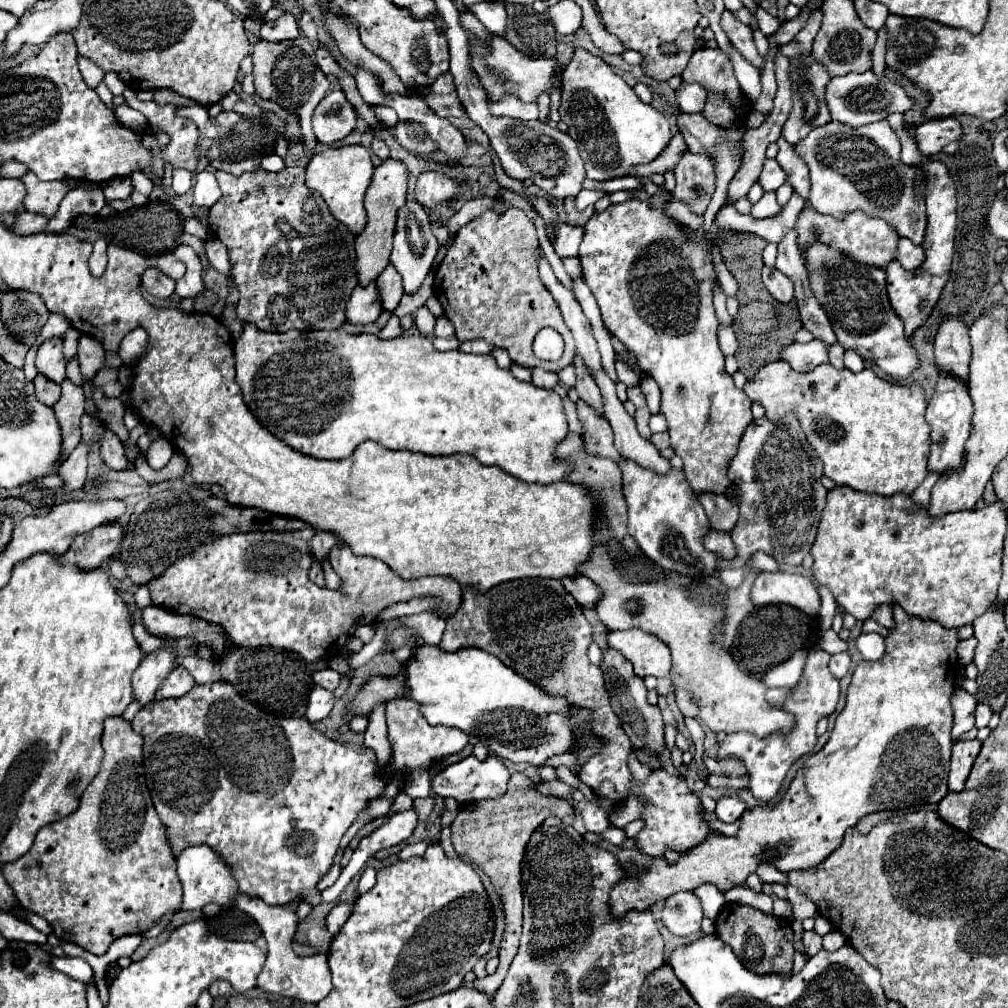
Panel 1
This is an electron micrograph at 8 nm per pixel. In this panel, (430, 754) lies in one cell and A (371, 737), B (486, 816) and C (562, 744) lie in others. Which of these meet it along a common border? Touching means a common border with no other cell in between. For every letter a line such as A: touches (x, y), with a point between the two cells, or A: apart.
A: touches (386, 738)
B: apart
C: touches (439, 723)

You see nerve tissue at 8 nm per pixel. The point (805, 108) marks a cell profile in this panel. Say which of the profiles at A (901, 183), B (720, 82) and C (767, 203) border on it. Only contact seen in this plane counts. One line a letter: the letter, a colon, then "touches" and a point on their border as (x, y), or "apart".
A: touches (810, 131)
B: apart
C: apart

